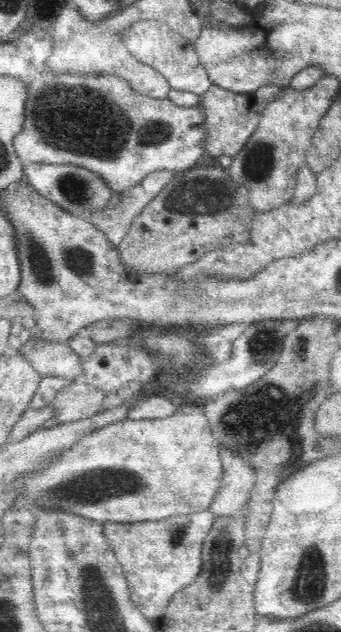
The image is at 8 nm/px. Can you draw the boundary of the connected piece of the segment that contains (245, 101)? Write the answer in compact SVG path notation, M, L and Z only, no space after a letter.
M211 85L209 90L201 96L199 106L205 117L204 127L207 132L204 150L213 157L223 156L223 154L234 157L254 135L265 105L276 97L277 91L275 85L263 85L255 92L237 94L220 86Z

